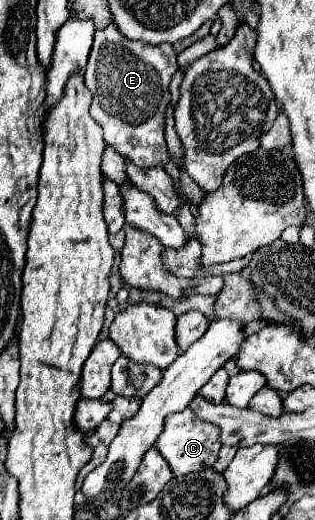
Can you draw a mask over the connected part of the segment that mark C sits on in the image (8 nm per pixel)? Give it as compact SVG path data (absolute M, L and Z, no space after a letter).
M187 407L185 411L171 413L169 417L165 417L165 429L159 435L155 447L169 463L173 475L179 477L185 473L199 473L201 469L213 467L213 463L217 461L217 453L221 449L219 433L221 429L217 429L217 425L209 425L207 421L197 419L195 413Z

